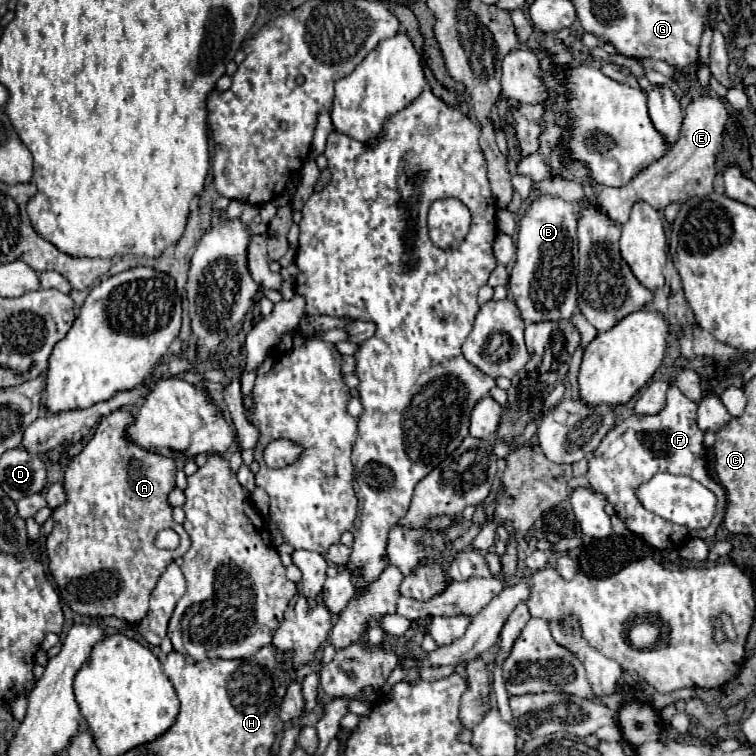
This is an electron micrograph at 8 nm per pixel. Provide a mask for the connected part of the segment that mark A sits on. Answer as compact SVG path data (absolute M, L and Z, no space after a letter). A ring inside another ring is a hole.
M115 410L113 414L105 416L89 444L69 462L63 478L67 502L55 508L51 514L55 528L47 536L45 552L57 590L73 612L91 618L117 616L129 624L137 624L147 614L149 594L155 588L159 576L171 562L189 550L191 540L185 528L173 520L173 508L167 502L169 492L175 488L175 460L131 444L125 438L125 430L131 424L131 418L133 416L125 410ZM163 528L173 528L179 534L181 544L175 550L159 550L153 544L155 534Z

